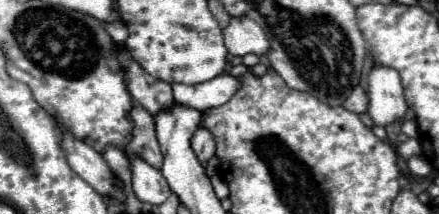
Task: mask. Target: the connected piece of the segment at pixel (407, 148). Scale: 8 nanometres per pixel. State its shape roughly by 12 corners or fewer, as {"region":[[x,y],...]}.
{"region":[[417,138],[399,144],[397,152],[403,158],[421,154]]}

